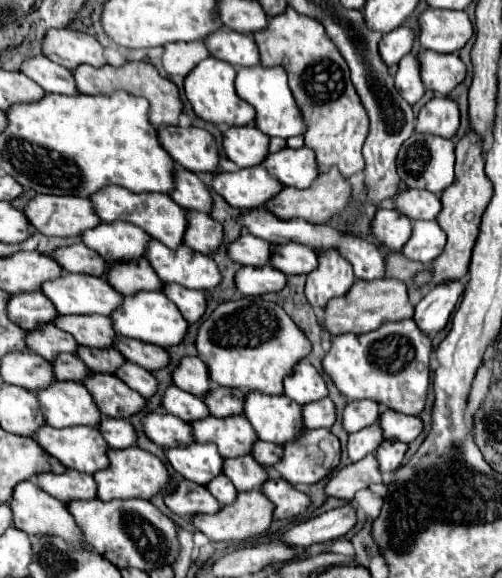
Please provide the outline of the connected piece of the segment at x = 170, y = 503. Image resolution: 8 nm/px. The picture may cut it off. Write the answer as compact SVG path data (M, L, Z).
M182 479L174 491L166 493L164 503L180 517L190 517L194 513L214 513L220 509L220 503L206 491L206 487L188 479Z

